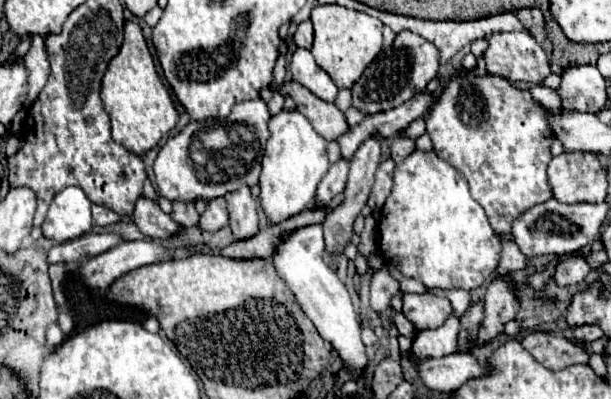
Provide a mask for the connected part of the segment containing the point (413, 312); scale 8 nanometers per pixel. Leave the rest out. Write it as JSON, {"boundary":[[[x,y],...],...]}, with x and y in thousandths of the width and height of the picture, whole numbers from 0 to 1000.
{"boundary":[[[661,737],[658,782],[684,827],[720,822],[743,787],[733,747],[707,737]]]}

